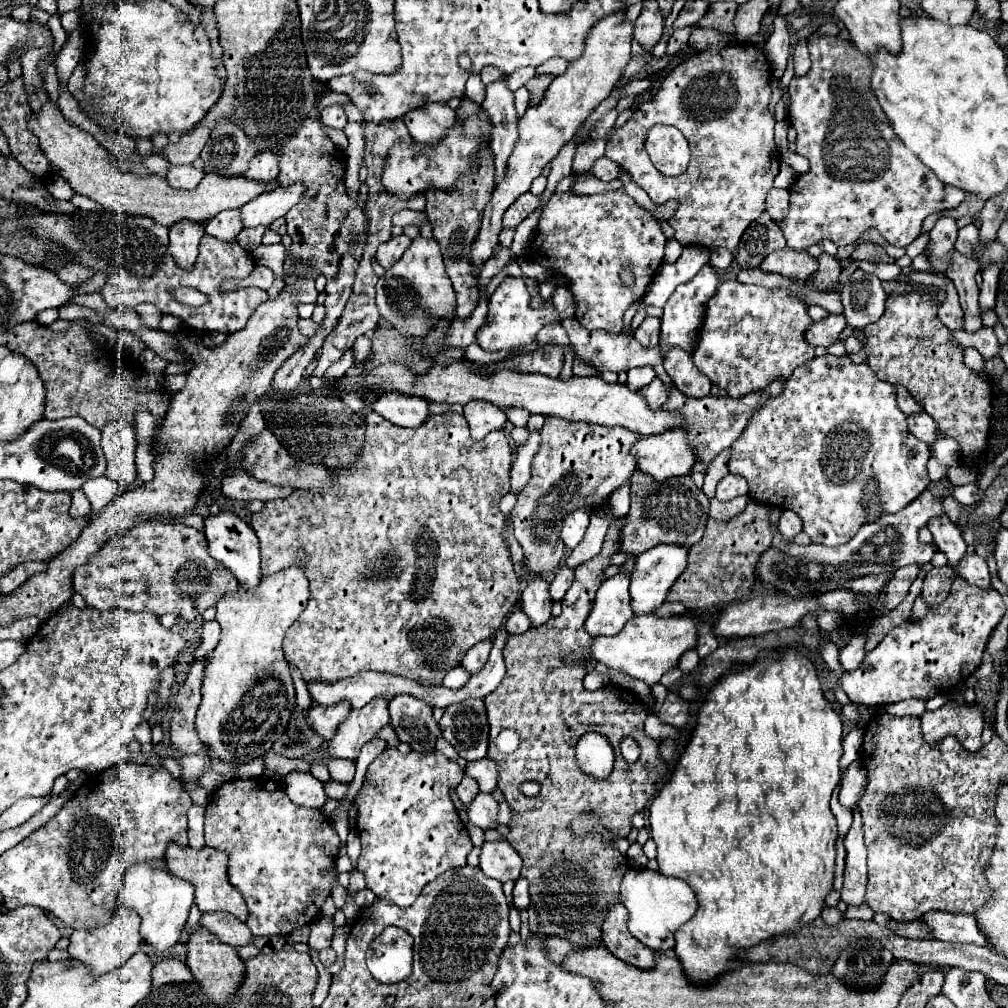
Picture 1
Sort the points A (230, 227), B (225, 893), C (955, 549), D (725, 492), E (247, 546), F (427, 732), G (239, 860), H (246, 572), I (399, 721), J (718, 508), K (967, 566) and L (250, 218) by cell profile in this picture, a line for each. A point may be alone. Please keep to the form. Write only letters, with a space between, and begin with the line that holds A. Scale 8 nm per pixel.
A
B
C
D
E H
F I
G
J
K
L

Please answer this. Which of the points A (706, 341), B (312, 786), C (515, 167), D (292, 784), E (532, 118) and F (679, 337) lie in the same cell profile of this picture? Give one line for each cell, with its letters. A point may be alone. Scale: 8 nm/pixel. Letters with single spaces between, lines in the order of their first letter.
A
B D
C E
F

